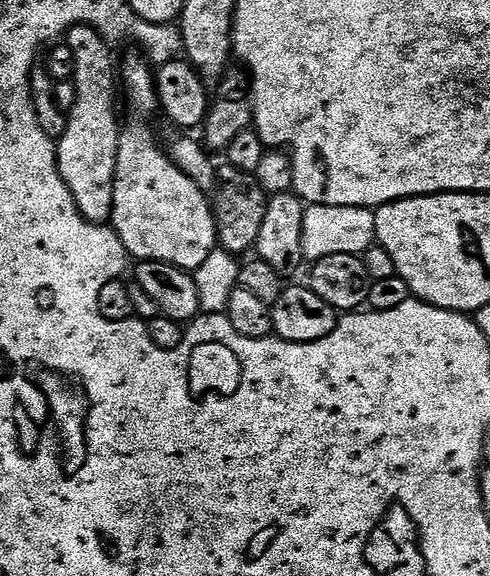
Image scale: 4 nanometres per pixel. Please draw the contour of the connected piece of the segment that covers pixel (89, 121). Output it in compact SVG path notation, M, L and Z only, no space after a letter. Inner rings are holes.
M71 27L65 32L63 41L71 49L71 54L75 57L75 73L73 74L72 82L75 85L75 105L71 105L71 109L65 117L65 132L63 137L56 140L57 145L57 168L63 177L63 181L67 185L67 189L71 189L71 197L75 197L75 205L79 205L79 213L89 223L108 224L113 218L113 202L115 201L115 165L117 164L117 154L119 153L119 141L123 130L122 124L117 124L117 99L119 103L119 71L113 67L113 51L114 48L101 36L94 27Z

